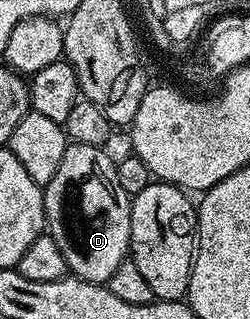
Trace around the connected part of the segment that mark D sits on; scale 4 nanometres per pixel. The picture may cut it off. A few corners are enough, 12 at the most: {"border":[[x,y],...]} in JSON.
{"border":[[68,142],[43,187],[46,234],[76,279],[107,285],[131,200],[102,147]]}

